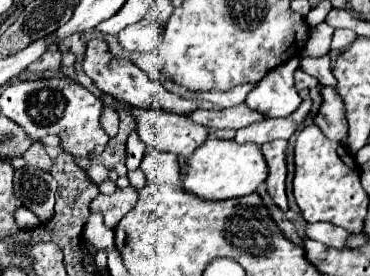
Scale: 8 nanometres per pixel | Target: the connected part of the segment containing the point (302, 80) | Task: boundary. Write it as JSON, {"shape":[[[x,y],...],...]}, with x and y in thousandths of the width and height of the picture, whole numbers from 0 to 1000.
{"shape":[[[803,254],[797,261],[797,312],[803,312],[803,326],[841,326],[841,319],[851,319],[862,297],[846,283],[846,275],[835,275],[835,268],[824,268],[824,261],[814,261],[814,254]]]}

